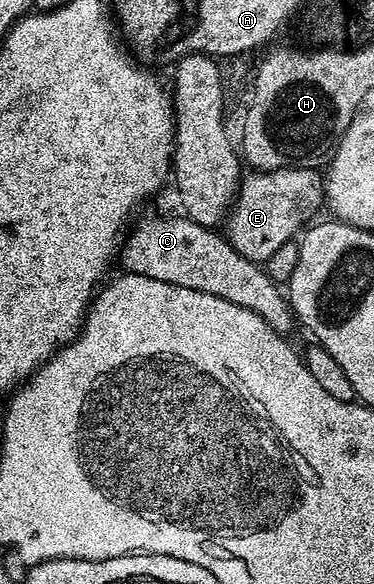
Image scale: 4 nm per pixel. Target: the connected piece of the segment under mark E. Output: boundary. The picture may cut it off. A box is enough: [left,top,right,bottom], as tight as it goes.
[227,168,323,263]

